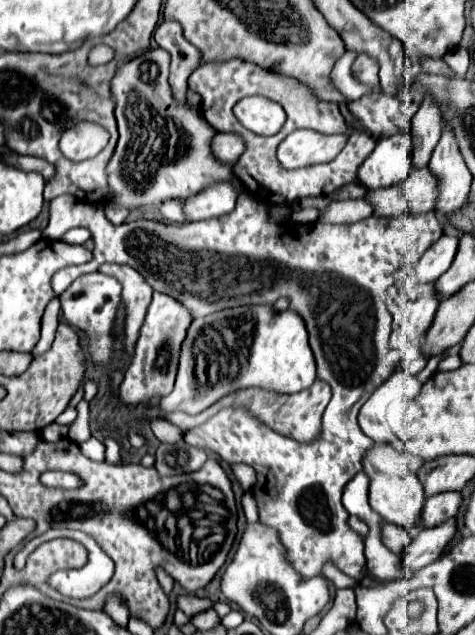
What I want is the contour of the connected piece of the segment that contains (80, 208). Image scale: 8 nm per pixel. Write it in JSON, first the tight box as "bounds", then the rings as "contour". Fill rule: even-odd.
{"bounds":[42,193,442,579],"contour":[[[242,193],[238,197],[238,203],[236,203],[236,209],[232,211],[232,215],[222,215],[222,217],[216,217],[216,219],[206,219],[206,221],[192,221],[192,223],[184,223],[184,225],[166,225],[166,223],[160,223],[160,221],[146,221],[146,219],[138,219],[138,221],[130,221],[130,223],[122,223],[122,225],[112,225],[106,215],[104,215],[104,209],[102,205],[94,205],[94,203],[84,203],[84,201],[76,201],[76,197],[72,195],[60,195],[56,199],[50,201],[50,223],[48,227],[42,231],[42,235],[46,239],[60,239],[62,233],[74,229],[74,227],[84,227],[92,233],[92,239],[94,239],[94,259],[90,263],[84,263],[80,267],[64,267],[60,271],[56,271],[52,275],[52,289],[56,295],[60,295],[74,279],[78,279],[80,275],[84,273],[94,273],[102,263],[110,261],[110,263],[124,263],[124,265],[130,265],[132,269],[136,269],[156,291],[160,293],[166,293],[166,295],[172,295],[174,299],[178,299],[180,303],[184,303],[194,317],[204,317],[208,313],[216,313],[220,309],[228,309],[228,307],[238,307],[238,305],[248,305],[248,303],[274,303],[278,297],[288,297],[290,299],[290,307],[302,315],[304,323],[306,323],[306,329],[308,329],[308,335],[310,335],[310,347],[314,351],[314,357],[316,357],[316,365],[318,365],[318,377],[324,379],[330,387],[332,387],[332,401],[330,405],[326,407],[326,415],[322,419],[324,427],[322,427],[322,435],[318,435],[314,441],[310,443],[300,443],[292,437],[286,437],[286,435],[278,435],[276,431],[272,431],[270,427],[266,427],[264,423],[260,423],[260,419],[256,419],[246,407],[224,407],[220,409],[214,417],[210,417],[206,423],[202,423],[200,427],[194,427],[190,431],[184,433],[184,441],[188,445],[196,445],[196,447],[202,447],[202,449],[208,449],[208,451],[214,451],[216,455],[220,455],[224,461],[228,463],[248,463],[250,467],[254,467],[256,475],[258,475],[258,481],[256,485],[252,487],[252,493],[254,497],[258,499],[258,511],[260,511],[260,523],[264,523],[266,527],[272,527],[276,529],[278,537],[280,537],[280,543],[286,551],[286,561],[302,575],[302,577],[316,577],[320,575],[320,569],[322,569],[322,563],[324,561],[334,561],[338,565],[340,571],[344,571],[346,575],[354,577],[354,579],[360,579],[360,575],[364,575],[364,567],[366,567],[366,559],[364,559],[364,541],[360,535],[356,535],[350,527],[348,527],[348,511],[344,509],[342,505],[342,489],[344,485],[358,473],[362,471],[362,459],[364,455],[370,451],[370,447],[374,445],[374,441],[360,429],[358,425],[358,413],[360,413],[360,407],[368,401],[368,397],[396,371],[396,363],[390,363],[388,361],[388,353],[390,353],[390,333],[394,331],[394,325],[420,325],[420,339],[422,335],[430,329],[432,325],[432,319],[436,315],[436,309],[440,305],[440,301],[436,299],[438,293],[436,293],[436,283],[420,283],[414,275],[414,267],[418,263],[418,259],[422,257],[422,253],[442,235],[442,229],[440,229],[440,223],[436,219],[436,213],[434,211],[428,211],[428,213],[422,213],[422,215],[404,215],[404,217],[368,217],[368,219],[362,219],[362,221],[356,221],[356,223],[350,223],[350,225],[336,225],[336,223],[322,223],[322,221],[316,221],[312,225],[298,225],[298,223],[274,223],[270,221],[268,217],[268,211],[264,207],[262,201],[258,201],[252,193]]]}

